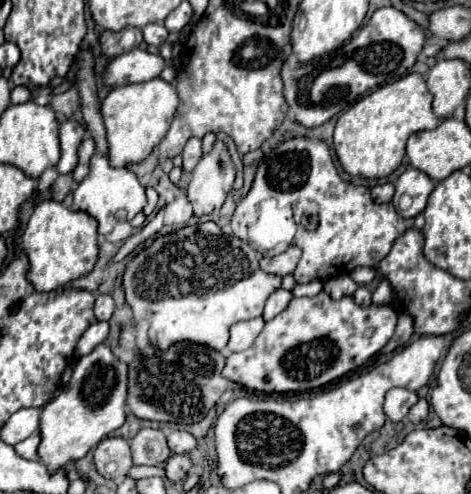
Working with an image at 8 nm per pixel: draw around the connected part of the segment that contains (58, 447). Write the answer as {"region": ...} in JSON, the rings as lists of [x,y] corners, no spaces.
{"region":[[[99,344],[91,354],[79,358],[73,368],[73,376],[63,392],[51,400],[39,418],[41,444],[37,454],[47,466],[49,474],[55,474],[67,462],[83,458],[91,448],[99,444],[109,432],[117,430],[125,422],[125,398],[127,398],[127,364],[119,362],[109,346]]]}

